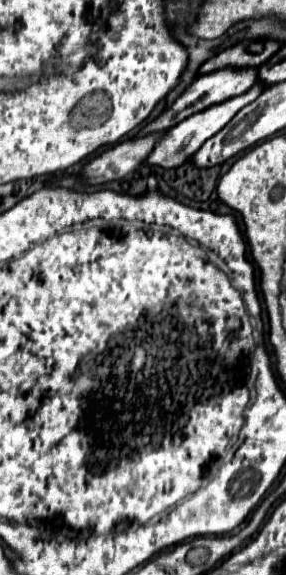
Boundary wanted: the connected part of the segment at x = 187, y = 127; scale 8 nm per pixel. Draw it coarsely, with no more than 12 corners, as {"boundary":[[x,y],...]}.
{"boundary":[[265,83],[189,115],[155,145],[149,165],[179,167],[255,101]]}

